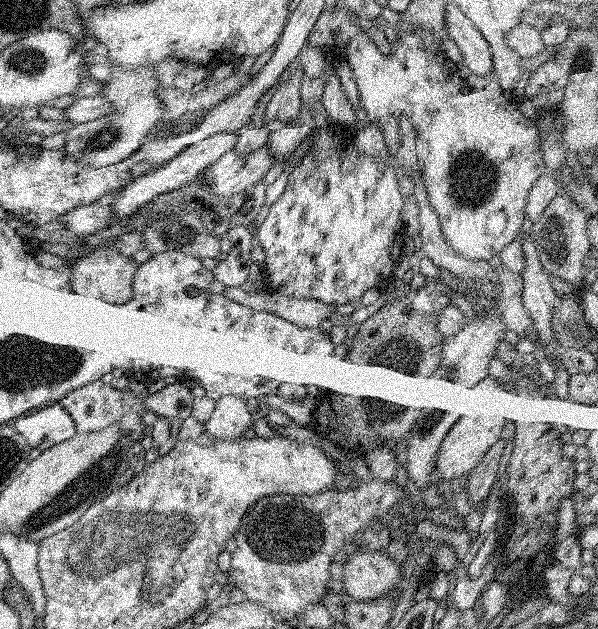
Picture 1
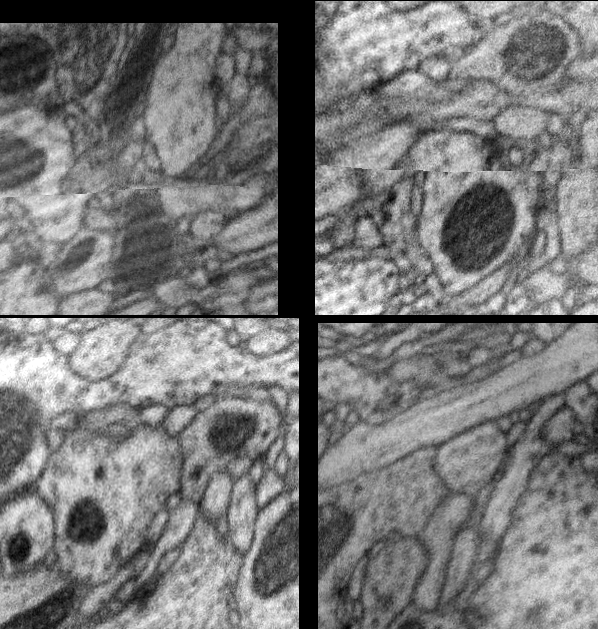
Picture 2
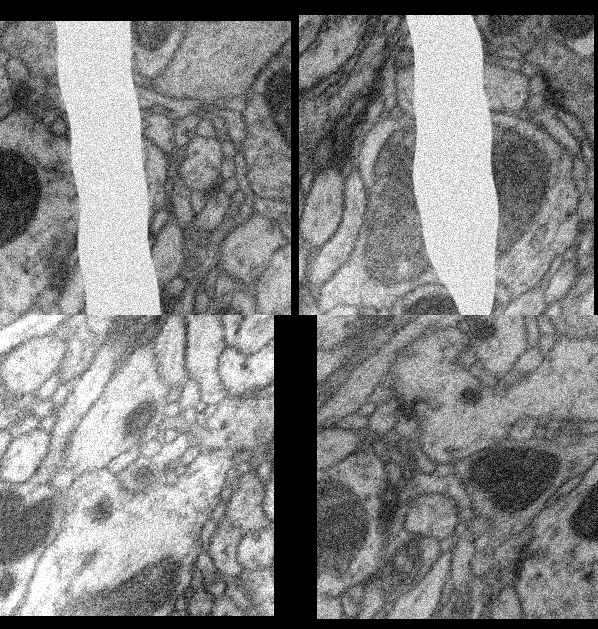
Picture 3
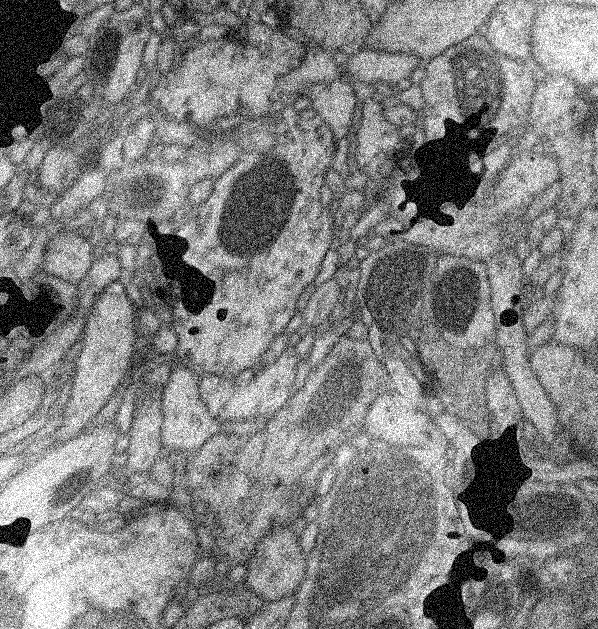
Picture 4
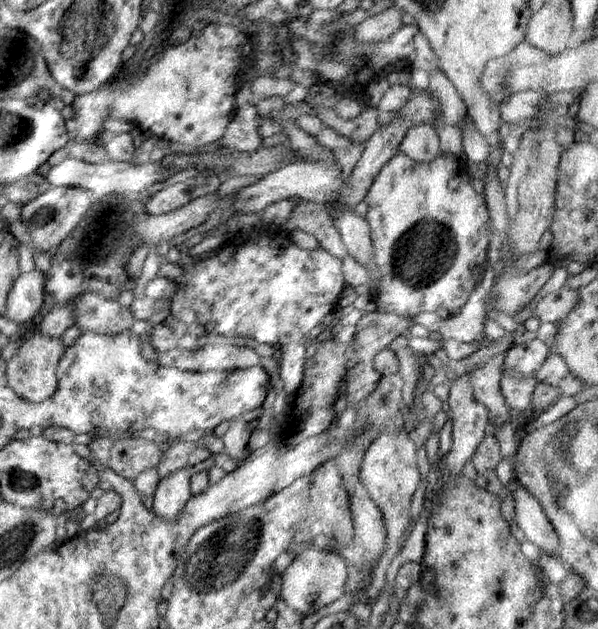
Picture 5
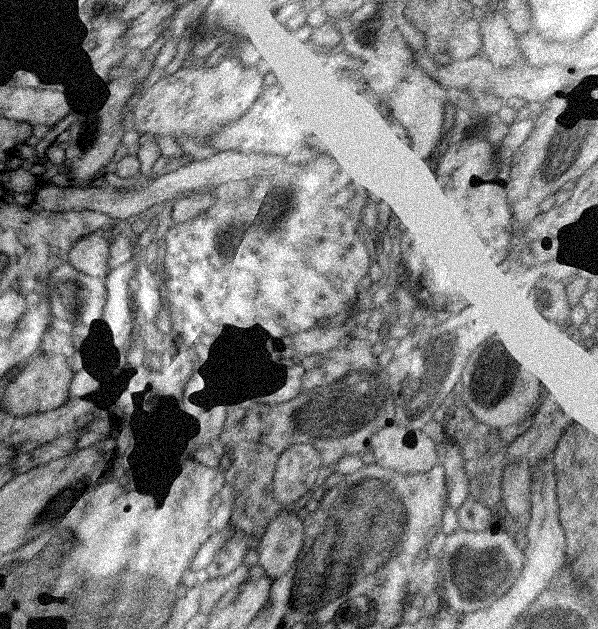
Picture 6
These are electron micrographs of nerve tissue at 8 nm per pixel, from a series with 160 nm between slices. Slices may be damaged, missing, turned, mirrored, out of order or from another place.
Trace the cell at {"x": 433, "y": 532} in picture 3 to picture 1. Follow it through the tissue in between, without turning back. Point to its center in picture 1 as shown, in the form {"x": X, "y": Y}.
{"x": 231, "y": 173}

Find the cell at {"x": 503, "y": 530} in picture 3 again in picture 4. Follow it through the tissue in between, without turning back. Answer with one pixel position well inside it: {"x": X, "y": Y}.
{"x": 147, "y": 191}

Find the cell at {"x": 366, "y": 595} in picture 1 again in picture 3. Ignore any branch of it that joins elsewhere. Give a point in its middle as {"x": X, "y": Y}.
{"x": 323, "y": 209}

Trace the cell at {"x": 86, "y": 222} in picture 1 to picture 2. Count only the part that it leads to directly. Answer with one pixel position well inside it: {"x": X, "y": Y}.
{"x": 80, "y": 309}

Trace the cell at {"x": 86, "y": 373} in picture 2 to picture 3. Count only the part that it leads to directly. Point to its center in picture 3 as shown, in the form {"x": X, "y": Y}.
{"x": 29, "y": 366}

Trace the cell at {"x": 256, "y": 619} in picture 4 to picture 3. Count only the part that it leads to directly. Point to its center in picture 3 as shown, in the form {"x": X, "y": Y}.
{"x": 338, "y": 251}

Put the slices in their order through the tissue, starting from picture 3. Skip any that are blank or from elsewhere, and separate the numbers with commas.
3, 4, 6, 1, 5, 2

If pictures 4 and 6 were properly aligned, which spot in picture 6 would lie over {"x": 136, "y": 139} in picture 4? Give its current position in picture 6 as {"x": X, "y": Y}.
{"x": 124, "y": 167}

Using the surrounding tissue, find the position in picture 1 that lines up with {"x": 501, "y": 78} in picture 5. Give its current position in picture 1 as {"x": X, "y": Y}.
{"x": 528, "y": 23}

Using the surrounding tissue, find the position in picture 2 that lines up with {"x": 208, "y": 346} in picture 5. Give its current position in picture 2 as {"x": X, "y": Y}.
{"x": 269, "y": 331}

